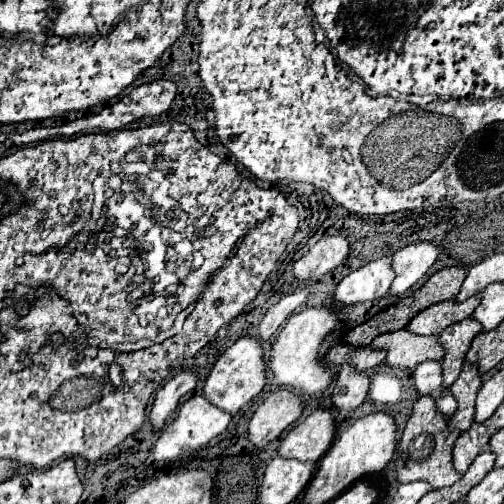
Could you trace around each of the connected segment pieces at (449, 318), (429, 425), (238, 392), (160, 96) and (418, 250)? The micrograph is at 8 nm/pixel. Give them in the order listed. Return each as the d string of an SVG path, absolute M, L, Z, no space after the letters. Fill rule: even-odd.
M481 292L477 296L467 298L465 302L457 302L457 300L445 300L439 304L433 304L431 308L419 312L407 326L409 332L413 334L439 334L443 332L447 326L461 322L461 318L469 318L477 304L481 300Z
M421 396L413 408L413 414L403 430L403 438L397 446L397 478L401 484L415 482L415 480L425 480L433 488L443 488L455 484L461 474L453 468L451 462L451 450L461 432L449 428L449 416L441 414L435 408L435 398L431 396ZM433 412L433 416L431 416Z
M239 338L231 348L225 350L225 354L215 362L207 382L205 382L205 398L211 400L217 408L237 414L249 400L253 400L265 386L265 350L255 338Z
M155 80L151 84L137 86L131 94L123 96L113 106L103 108L97 116L89 118L89 126L101 130L121 130L141 118L155 118L167 112L175 98L175 84L169 80Z
M417 242L401 248L393 256L393 268L397 276L389 292L391 294L407 292L417 280L421 280L427 274L427 270L435 264L437 258L439 258L439 248L433 242Z

